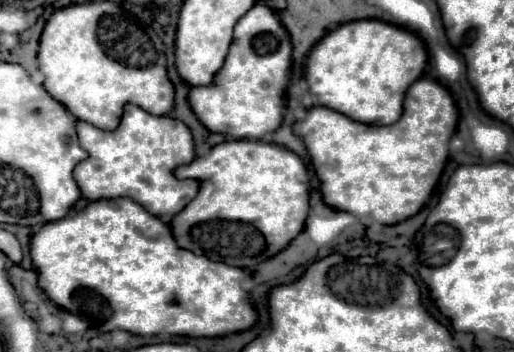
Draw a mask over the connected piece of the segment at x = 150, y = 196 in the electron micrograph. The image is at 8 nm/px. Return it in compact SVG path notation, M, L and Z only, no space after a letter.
M125 107L121 127L117 131L101 131L91 123L79 121L77 135L89 159L81 161L73 177L87 201L129 197L141 203L149 213L169 221L181 213L199 193L201 183L195 179L177 179L175 169L195 159L195 141L191 129L173 117L155 117L141 107Z

